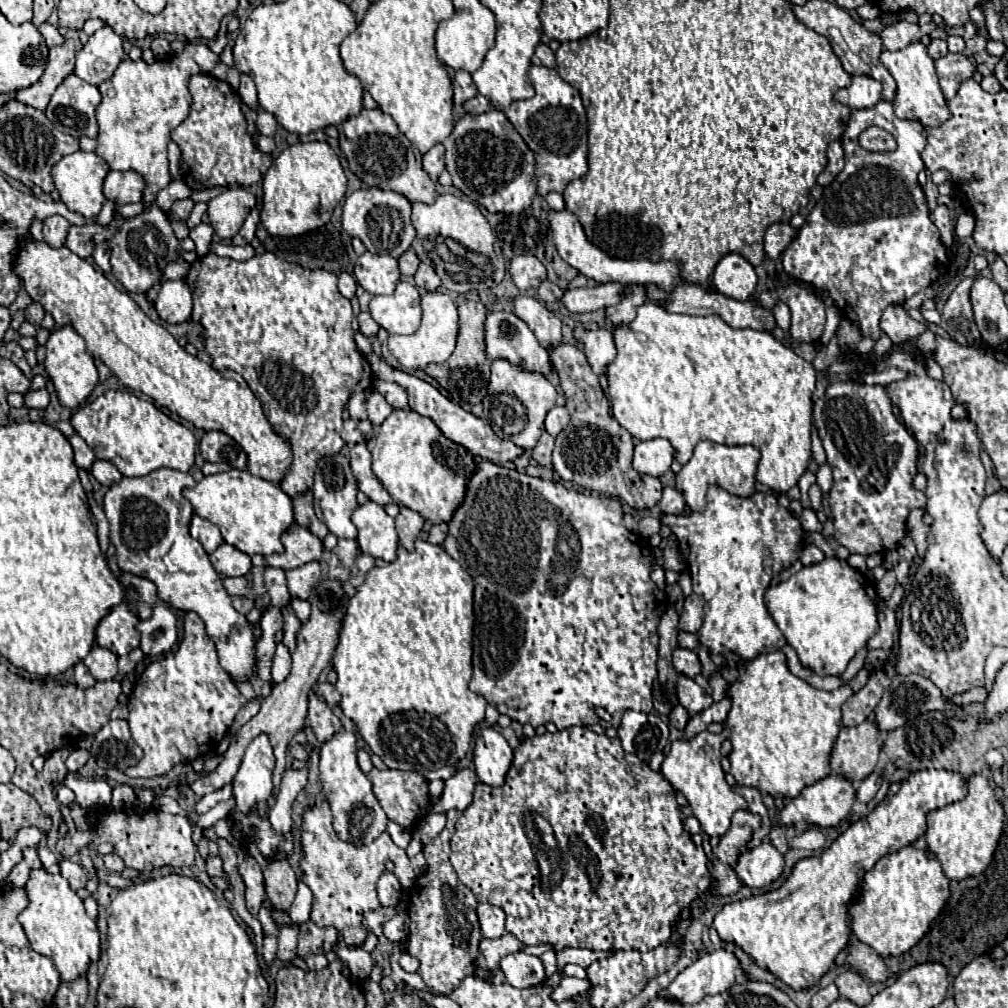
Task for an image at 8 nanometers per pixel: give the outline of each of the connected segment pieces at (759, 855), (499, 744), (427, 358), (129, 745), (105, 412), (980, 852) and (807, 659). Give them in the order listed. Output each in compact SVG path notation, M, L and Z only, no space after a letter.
M765 841L759 847L739 855L735 871L747 887L765 887L781 877L783 867L783 855Z
M479 727L475 737L473 763L481 783L499 787L505 781L505 773L511 765L513 749L497 727Z
M425 293L421 297L423 319L419 329L413 335L389 335L389 351L397 357L397 361L407 369L425 369L429 363L445 363L457 339L457 305L447 293Z
M115 719L103 725L99 733L95 733L91 755L101 769L125 771L143 757L143 751L131 739L127 721Z
M105 391L101 397L81 407L69 419L69 423L73 425L75 433L81 435L95 451L97 459L111 461L125 477L141 477L159 467L189 471L195 463L195 435L185 425L161 413L151 401L129 391Z
M979 773L971 775L965 785L967 785L965 799L935 809L927 815L927 833L925 833L927 849L939 857L945 875L955 881L961 881L969 875L979 875L987 869L1005 820L1004 809L997 801L995 789L987 777Z
M825 559L817 565L803 567L787 581L769 587L765 593L765 605L775 619L777 627L785 635L787 643L797 651L801 663L815 671L817 675L841 675L853 655L867 643L867 639L877 633L877 591L874 583L856 569L851 569L847 561Z

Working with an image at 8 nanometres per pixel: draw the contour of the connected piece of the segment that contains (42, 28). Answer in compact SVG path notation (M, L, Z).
M43 23L37 27L39 33L45 37L45 43L51 47L51 45L61 45L63 43L63 35L57 31L57 27L49 25L49 23Z

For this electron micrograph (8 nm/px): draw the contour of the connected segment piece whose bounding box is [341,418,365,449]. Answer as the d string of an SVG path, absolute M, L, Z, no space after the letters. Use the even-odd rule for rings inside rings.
M351 418L344 421L341 437L345 441L349 449L351 449L358 443L365 442L365 438L357 428L357 423Z

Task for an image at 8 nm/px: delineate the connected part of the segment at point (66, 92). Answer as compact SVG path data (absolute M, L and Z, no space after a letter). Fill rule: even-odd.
M69 75L51 97L45 115L63 133L71 137L97 137L99 125L95 109L101 103L101 93L95 85L85 83L77 75Z

